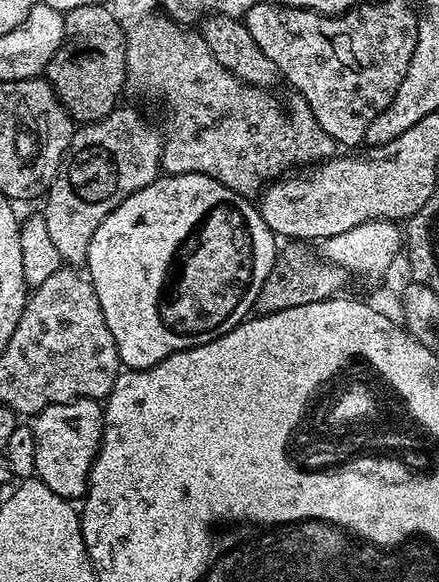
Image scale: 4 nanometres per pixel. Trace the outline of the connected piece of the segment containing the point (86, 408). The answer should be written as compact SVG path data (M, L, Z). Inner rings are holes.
M74 400L41 410L33 420L35 476L53 494L75 502L87 494L87 480L103 442L104 405L97 400Z

